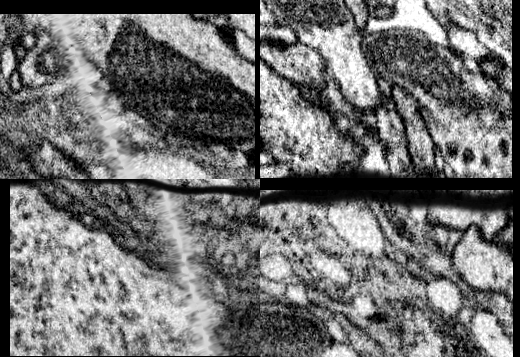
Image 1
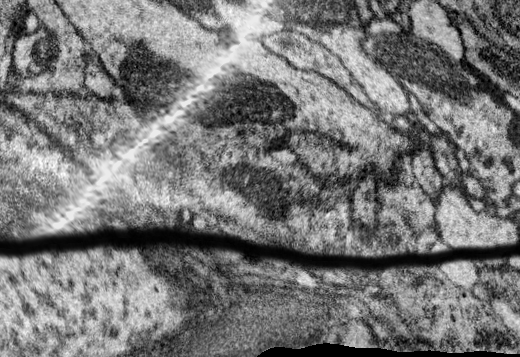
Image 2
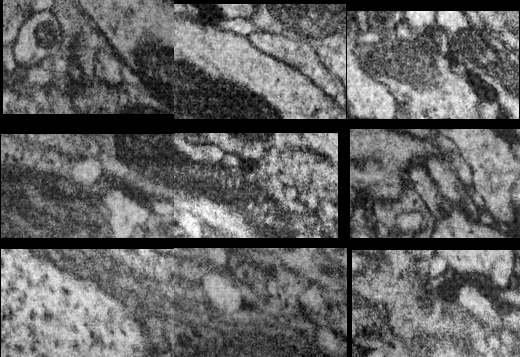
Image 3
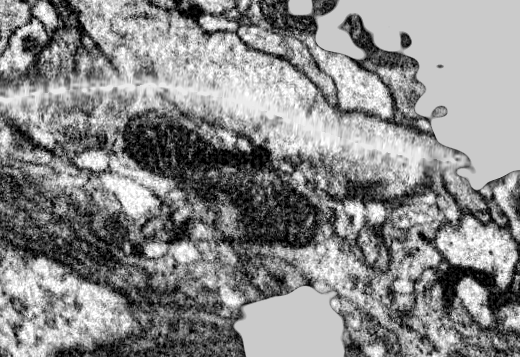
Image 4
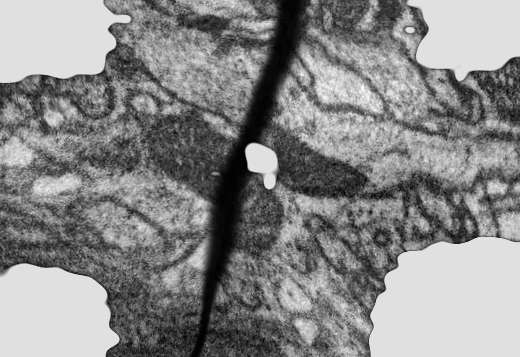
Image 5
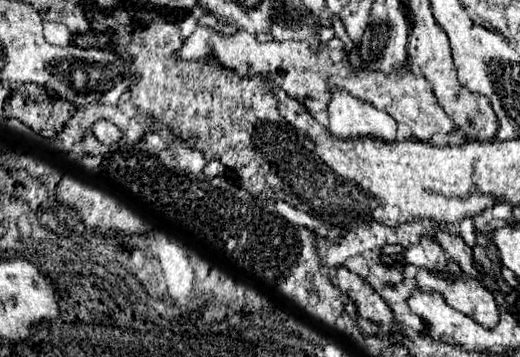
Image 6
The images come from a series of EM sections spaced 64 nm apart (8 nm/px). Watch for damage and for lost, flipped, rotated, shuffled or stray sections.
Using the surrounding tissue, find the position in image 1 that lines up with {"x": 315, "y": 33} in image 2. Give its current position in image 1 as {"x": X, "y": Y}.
{"x": 306, "y": 40}

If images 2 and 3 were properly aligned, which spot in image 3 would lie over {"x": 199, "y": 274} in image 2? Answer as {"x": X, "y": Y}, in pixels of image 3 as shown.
{"x": 195, "y": 315}

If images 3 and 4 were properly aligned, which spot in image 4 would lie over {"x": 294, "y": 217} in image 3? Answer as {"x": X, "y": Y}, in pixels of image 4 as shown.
{"x": 312, "y": 204}

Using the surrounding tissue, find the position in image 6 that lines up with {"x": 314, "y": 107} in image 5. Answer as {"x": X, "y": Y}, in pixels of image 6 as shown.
{"x": 326, "y": 130}

